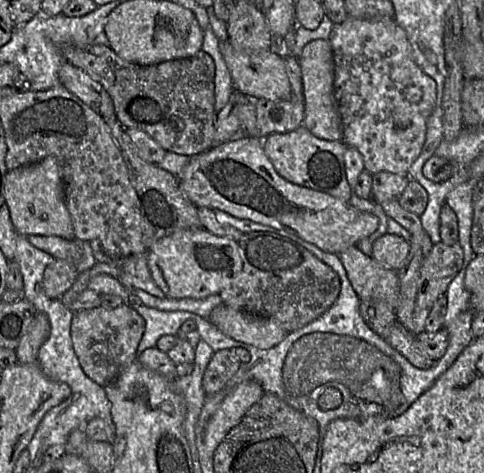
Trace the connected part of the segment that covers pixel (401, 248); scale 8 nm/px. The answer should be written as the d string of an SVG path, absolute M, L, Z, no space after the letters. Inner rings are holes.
M384 234L372 246L372 258L384 267L398 271L410 252L408 241L395 234Z

